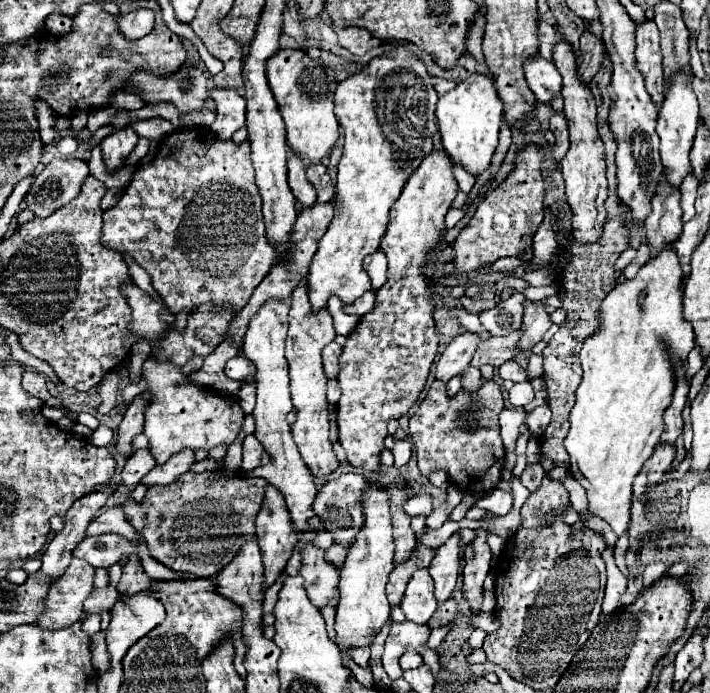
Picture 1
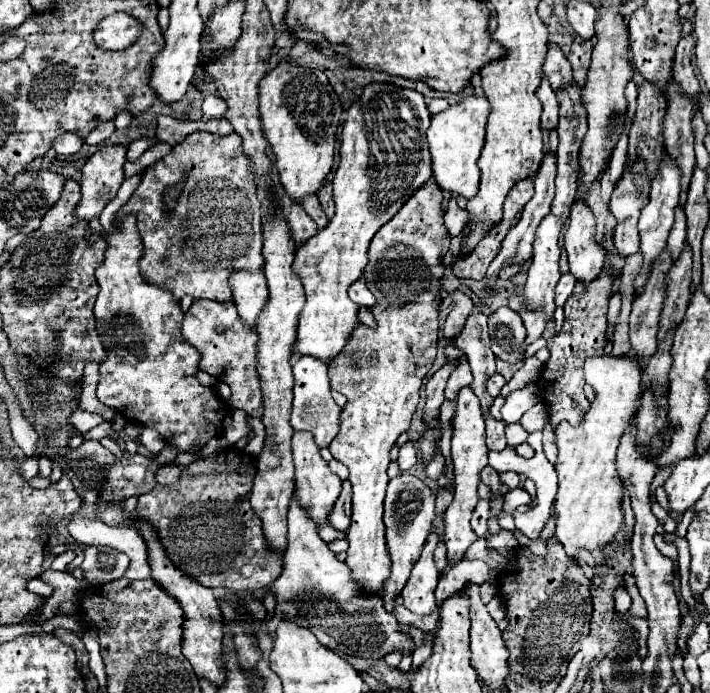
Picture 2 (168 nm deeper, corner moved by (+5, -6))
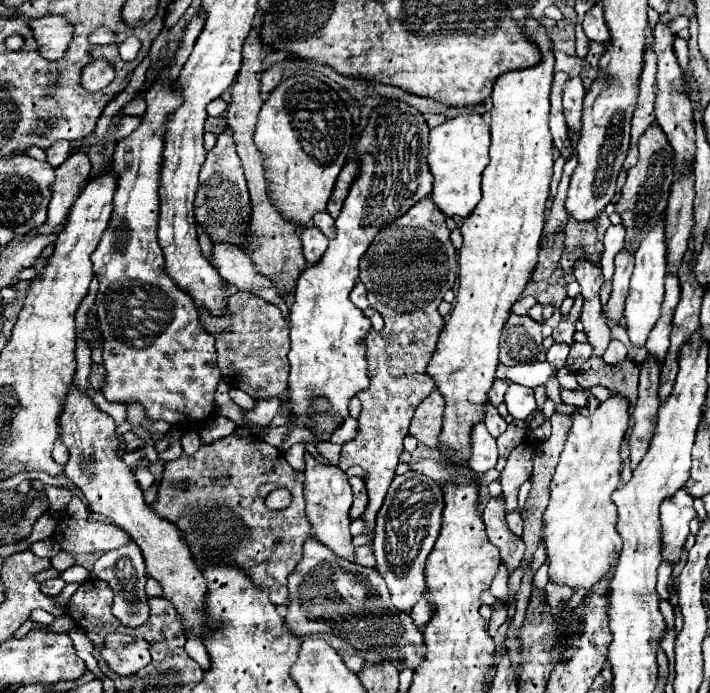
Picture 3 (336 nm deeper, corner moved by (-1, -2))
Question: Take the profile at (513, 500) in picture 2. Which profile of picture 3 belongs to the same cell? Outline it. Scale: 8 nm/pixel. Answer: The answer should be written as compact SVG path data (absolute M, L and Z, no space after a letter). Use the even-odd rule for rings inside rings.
M513 511L513 513L507 515L507 527L509 527L509 531L515 537L521 537L521 533L523 533L523 519L521 519L521 515L517 511Z

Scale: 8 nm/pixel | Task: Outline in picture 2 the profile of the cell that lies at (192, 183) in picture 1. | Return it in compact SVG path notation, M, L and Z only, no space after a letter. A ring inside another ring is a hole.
M195 131L177 143L167 157L143 171L139 189L117 211L113 223L117 225L125 215L137 219L143 243L139 267L149 285L173 293L177 301L185 295L233 301L229 277L237 271L257 273L263 269L263 207L255 193L257 185L251 165L237 133L221 137ZM177 185L183 185L183 191L175 207L167 209L165 191Z

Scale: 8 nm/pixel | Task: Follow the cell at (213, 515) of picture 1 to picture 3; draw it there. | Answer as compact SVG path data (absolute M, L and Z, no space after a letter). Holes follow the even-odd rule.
M235 433L213 441L209 445L201 445L199 451L193 455L179 457L175 461L167 461L163 469L163 481L159 485L159 499L153 505L153 509L165 517L167 521L175 523L187 541L191 545L193 555L197 559L213 561L213 563L235 563L239 569L243 569L257 587L267 589L269 597L275 605L287 605L289 593L287 593L287 577L295 571L303 557L303 541L311 537L311 525L305 517L305 499L303 499L303 473L295 471L283 457L283 453L259 437L239 437ZM179 477L189 477L189 489L179 491L175 483ZM287 487L293 493L293 503L285 511L271 511L265 507L265 497L277 489ZM185 509L195 509L191 517L181 517Z

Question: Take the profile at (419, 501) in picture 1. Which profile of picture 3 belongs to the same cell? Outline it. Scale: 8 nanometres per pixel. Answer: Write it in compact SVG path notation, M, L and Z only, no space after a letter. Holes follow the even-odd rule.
M407 471L391 481L391 489L377 513L373 533L373 551L377 557L375 569L385 579L393 605L403 613L411 613L411 607L425 591L425 559L439 537L443 505L443 491L439 483L427 475Z

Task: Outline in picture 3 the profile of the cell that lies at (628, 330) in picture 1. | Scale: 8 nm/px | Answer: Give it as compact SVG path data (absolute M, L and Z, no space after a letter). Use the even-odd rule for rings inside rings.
M619 395L609 397L605 403L601 403L595 409L595 413L591 413L587 417L575 413L571 433L567 437L567 443L561 451L557 469L549 483L551 497L549 497L549 505L543 513L543 521L545 521L543 543L545 543L545 551L547 551L547 561L549 561L549 581L567 585L573 591L591 589L593 583L597 583L619 559L621 541L619 541L619 533L615 529L617 509L611 501L611 493L617 489L619 479L621 479L623 461L619 455L619 447L621 447L627 425L629 425L629 403L627 403L627 399L623 399Z

